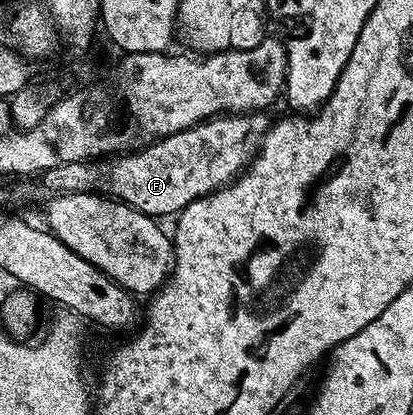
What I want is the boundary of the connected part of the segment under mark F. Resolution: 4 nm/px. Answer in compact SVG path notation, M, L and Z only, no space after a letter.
M223 114L195 124L151 142L140 152L128 151L112 162L109 172L102 163L84 161L56 163L41 174L49 194L95 192L107 178L108 192L114 199L154 218L174 217L194 200L210 196L218 188L226 188L248 167L247 144L252 150L260 147L267 134L269 120L263 114Z

